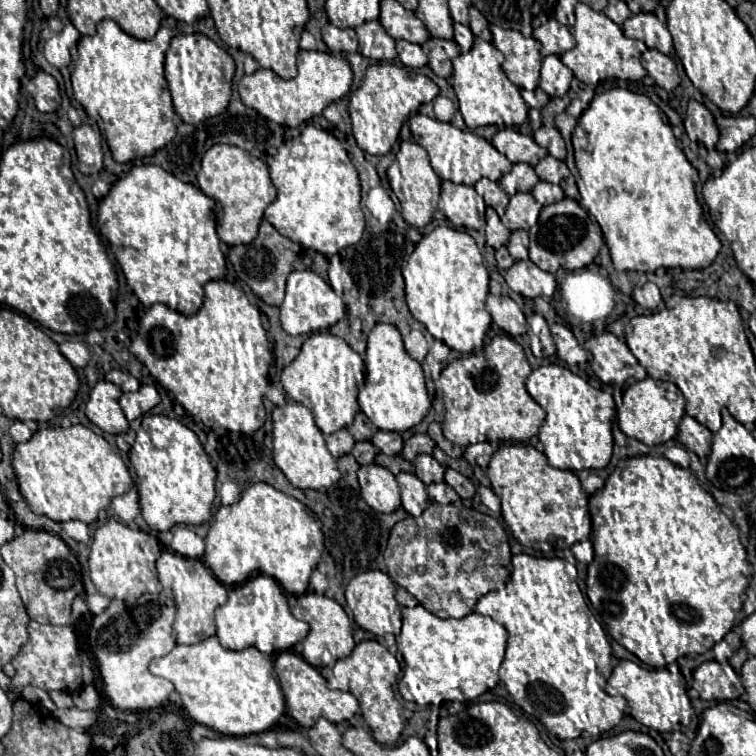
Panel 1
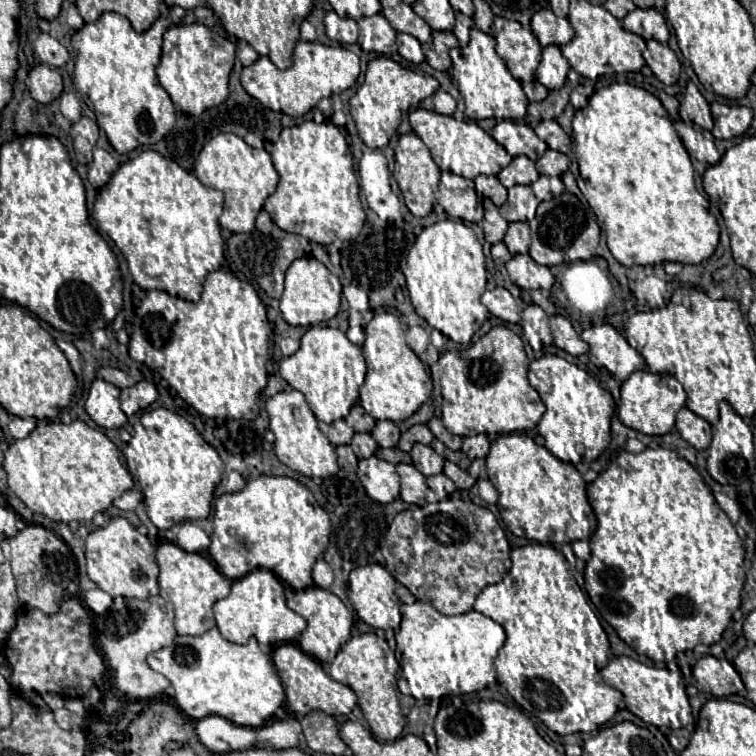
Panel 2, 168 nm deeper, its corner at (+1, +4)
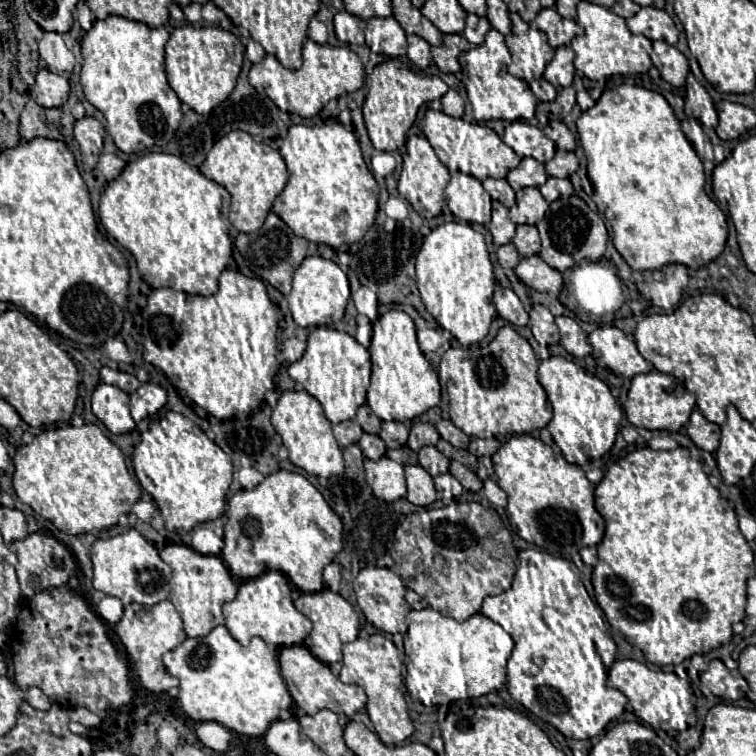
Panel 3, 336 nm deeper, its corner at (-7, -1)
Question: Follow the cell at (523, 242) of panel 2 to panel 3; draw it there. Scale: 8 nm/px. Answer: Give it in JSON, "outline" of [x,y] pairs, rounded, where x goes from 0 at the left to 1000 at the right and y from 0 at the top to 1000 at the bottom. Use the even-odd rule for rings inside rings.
{"outline":[[[684,299],[684,307],[679,312],[679,323],[684,328],[684,333],[694,341],[694,339],[705,339],[713,336],[716,331],[716,317],[713,317],[713,307],[708,299]]]}

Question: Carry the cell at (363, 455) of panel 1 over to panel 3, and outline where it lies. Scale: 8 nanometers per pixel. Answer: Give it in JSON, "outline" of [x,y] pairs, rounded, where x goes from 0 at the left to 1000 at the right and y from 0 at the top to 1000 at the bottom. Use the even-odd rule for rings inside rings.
{"outline":[[[480,574],[478,582],[475,582],[475,593],[488,608],[501,608],[512,598],[509,585],[501,577],[496,577],[496,574]]]}

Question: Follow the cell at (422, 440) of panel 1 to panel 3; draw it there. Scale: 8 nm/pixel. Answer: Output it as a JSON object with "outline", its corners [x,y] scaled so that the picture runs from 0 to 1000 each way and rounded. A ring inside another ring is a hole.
{"outline":[[[554,558],[544,566],[544,574],[541,574],[541,582],[538,582],[538,590],[544,595],[554,595],[560,590],[575,590],[581,585],[581,571],[575,569],[573,561],[562,561],[562,558]]]}

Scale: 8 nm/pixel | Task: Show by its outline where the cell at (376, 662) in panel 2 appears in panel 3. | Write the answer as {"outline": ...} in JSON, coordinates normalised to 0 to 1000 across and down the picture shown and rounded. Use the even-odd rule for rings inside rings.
{"outline":[[[493,839],[485,847],[472,844],[454,854],[454,884],[448,897],[456,905],[472,905],[483,913],[485,929],[483,938],[501,971],[501,976],[512,987],[522,987],[536,981],[546,971],[546,955],[538,942],[538,929],[533,923],[533,868],[522,857],[522,852],[507,839]]]}

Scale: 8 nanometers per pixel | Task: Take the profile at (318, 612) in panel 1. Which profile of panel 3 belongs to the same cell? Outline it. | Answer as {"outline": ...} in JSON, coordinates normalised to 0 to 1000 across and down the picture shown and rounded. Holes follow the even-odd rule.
{"outline":[[[427,778],[427,780],[414,783],[414,786],[398,783],[390,791],[390,804],[414,823],[414,833],[411,833],[414,868],[419,868],[430,878],[451,876],[454,873],[454,862],[451,862],[454,852],[467,849],[475,839],[475,817],[472,817],[470,804],[451,786],[443,786],[435,778]]]}

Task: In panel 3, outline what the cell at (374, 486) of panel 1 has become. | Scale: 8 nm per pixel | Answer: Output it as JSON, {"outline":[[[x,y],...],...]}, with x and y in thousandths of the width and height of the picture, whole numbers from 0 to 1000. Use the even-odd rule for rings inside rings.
{"outline":[[[512,603],[501,606],[499,611],[485,606],[483,630],[485,630],[485,640],[491,643],[496,659],[501,659],[501,661],[522,664],[538,653],[533,616]]]}

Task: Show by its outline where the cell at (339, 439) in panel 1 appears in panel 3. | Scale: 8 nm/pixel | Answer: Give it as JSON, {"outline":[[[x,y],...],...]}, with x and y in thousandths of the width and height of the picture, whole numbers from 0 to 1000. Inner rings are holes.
{"outline":[[[464,556],[464,558],[443,561],[443,563],[440,563],[440,574],[443,574],[448,590],[456,593],[456,590],[462,590],[462,587],[472,587],[475,579],[480,577],[480,569],[478,569],[478,563],[475,563],[470,556]]]}

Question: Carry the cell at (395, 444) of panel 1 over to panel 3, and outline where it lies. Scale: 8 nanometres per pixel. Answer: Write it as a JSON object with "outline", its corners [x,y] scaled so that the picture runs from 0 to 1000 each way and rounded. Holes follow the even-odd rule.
{"outline":[[[507,558],[501,577],[512,587],[512,593],[530,593],[538,585],[541,566],[533,558]]]}

